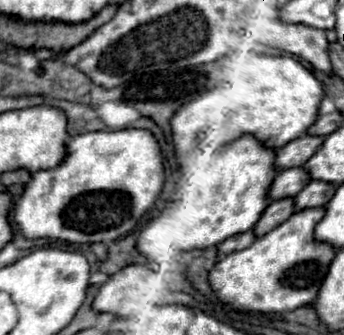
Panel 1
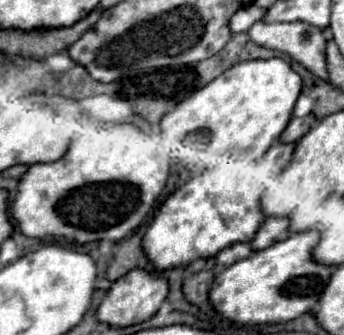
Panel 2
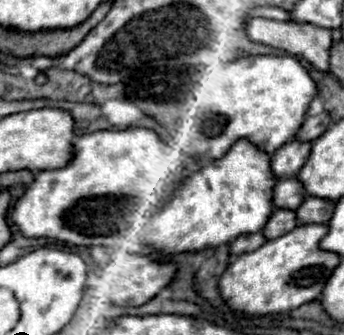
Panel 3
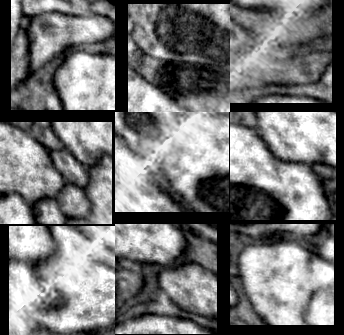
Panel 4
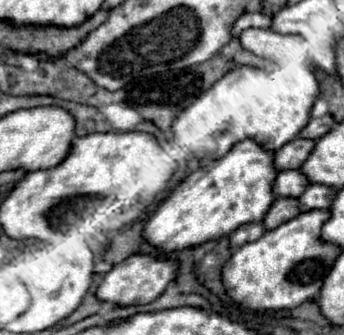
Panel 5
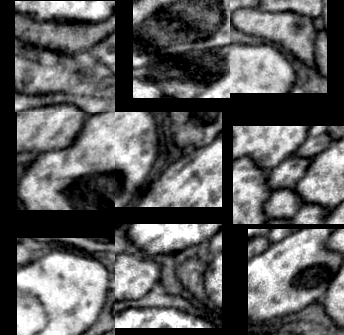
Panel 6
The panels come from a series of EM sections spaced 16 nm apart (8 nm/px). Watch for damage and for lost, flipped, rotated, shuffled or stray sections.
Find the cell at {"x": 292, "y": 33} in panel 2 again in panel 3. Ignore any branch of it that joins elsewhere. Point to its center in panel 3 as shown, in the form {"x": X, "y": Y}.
{"x": 304, "y": 40}

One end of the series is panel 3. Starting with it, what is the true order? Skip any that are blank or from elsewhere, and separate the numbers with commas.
3, 1, 5, 6, 4, 2

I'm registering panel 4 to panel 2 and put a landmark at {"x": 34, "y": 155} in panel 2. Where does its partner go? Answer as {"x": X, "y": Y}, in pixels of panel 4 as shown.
{"x": 305, "y": 154}

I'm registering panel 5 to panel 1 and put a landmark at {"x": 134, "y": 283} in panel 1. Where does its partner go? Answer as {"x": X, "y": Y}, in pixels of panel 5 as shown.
{"x": 139, "y": 271}

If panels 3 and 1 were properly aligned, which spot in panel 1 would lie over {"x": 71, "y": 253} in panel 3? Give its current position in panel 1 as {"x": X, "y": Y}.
{"x": 74, "y": 252}

